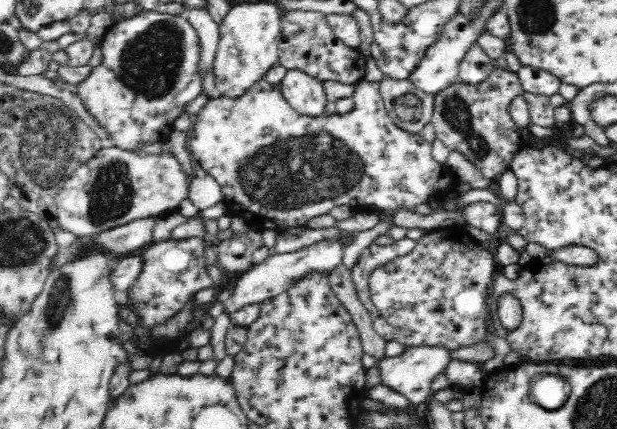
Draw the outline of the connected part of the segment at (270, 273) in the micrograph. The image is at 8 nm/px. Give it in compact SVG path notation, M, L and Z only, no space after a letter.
M316 242L307 248L288 253L269 255L262 264L254 264L248 271L234 282L234 290L224 303L223 312L232 313L243 306L262 304L266 299L274 298L293 286L294 282L304 277L309 271L320 271L330 274L336 267L342 264L345 244L341 242Z

